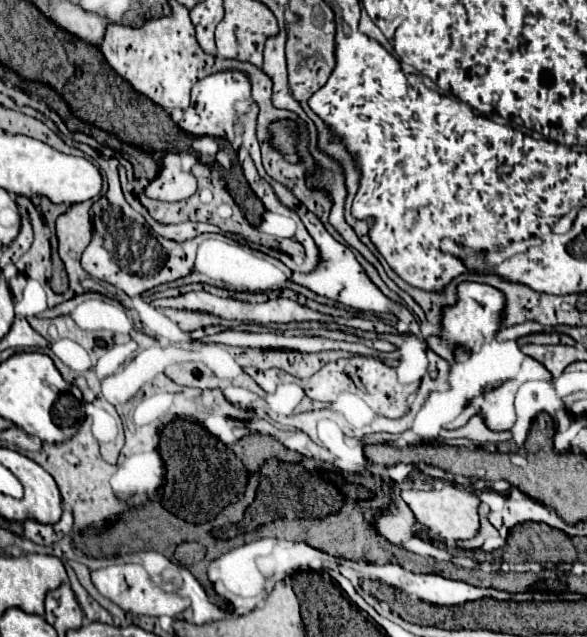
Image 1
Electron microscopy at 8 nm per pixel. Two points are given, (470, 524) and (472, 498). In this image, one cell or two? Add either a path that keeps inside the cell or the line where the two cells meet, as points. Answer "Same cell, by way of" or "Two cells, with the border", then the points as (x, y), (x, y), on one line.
Same cell, by way of (462, 511)

